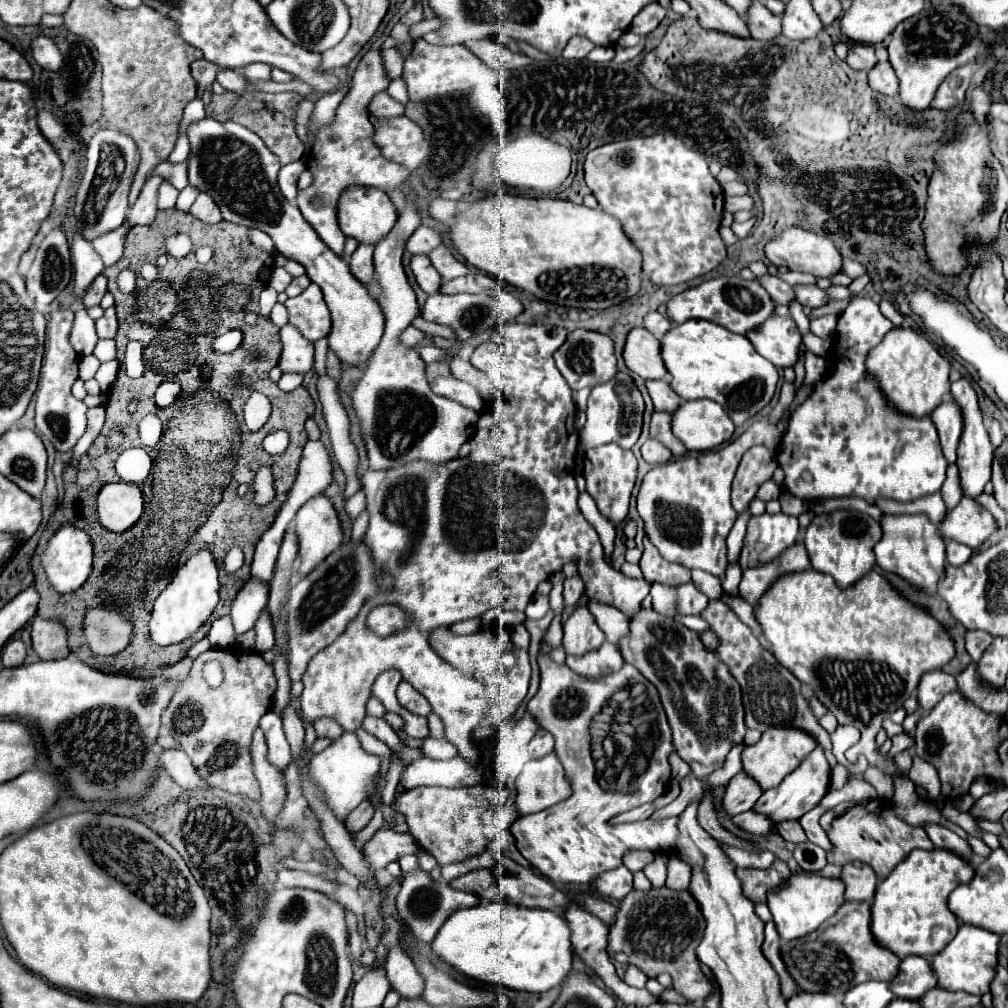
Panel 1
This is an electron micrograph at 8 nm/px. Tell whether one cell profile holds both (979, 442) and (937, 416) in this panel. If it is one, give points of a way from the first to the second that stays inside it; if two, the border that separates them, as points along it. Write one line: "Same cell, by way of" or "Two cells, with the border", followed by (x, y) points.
Two cells, with the border (951, 399), (954, 399), (954, 402), (957, 402), (958, 406), (961, 407), (963, 420), (962, 435), (957, 447), (956, 463)

